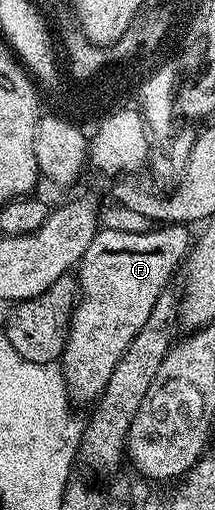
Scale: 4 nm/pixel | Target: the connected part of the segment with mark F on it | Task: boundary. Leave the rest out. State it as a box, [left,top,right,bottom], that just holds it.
[62,224,190,403]

